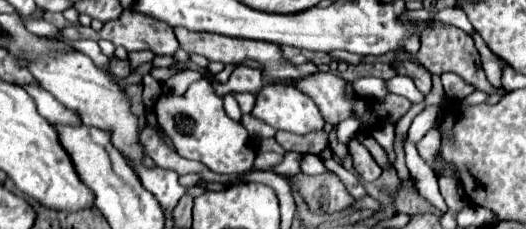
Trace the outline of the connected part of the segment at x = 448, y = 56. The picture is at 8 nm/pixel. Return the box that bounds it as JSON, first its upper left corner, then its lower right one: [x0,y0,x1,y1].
[416,20,506,96]

